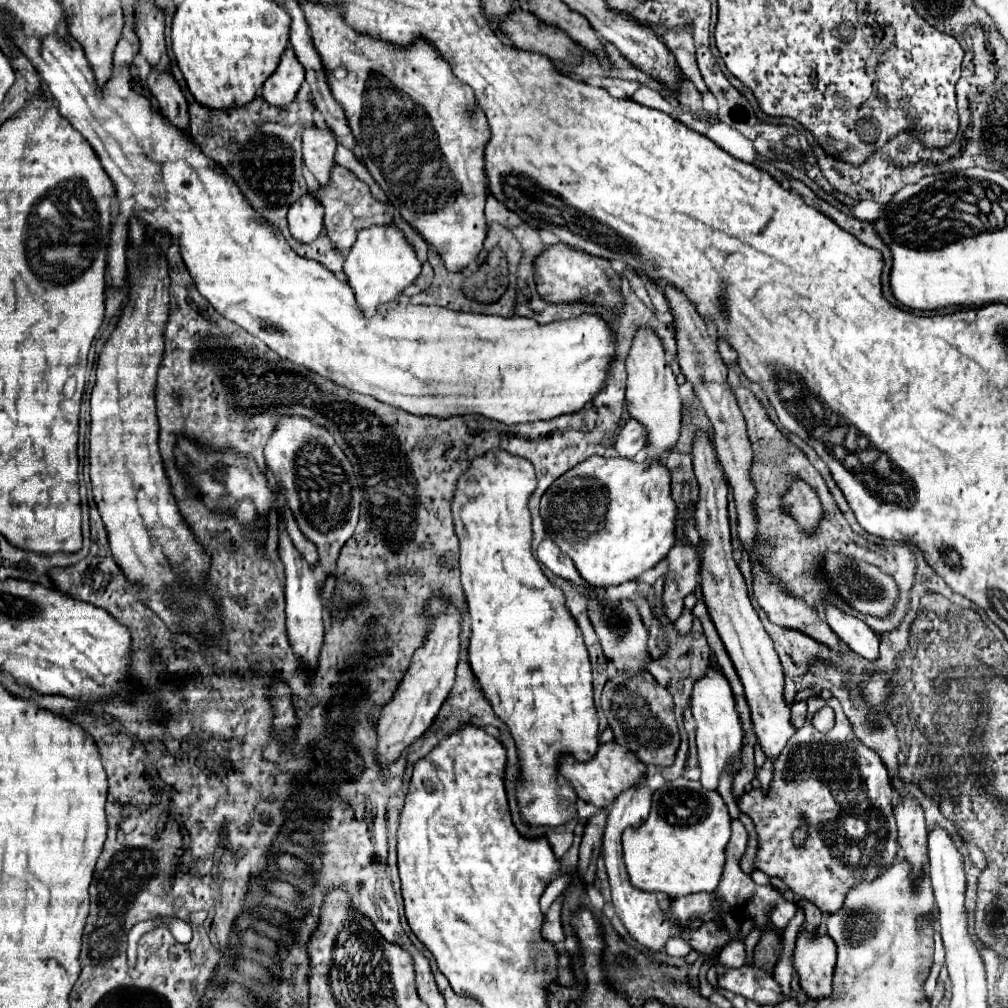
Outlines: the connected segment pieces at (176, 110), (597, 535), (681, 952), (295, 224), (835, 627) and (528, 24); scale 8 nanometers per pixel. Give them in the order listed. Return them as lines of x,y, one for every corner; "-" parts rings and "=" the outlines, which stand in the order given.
150,70
148,76
148,90
152,98
156,100
158,112
176,128
182,132
188,132
190,128
190,116
188,116
188,102
176,84
176,80
170,74
160,74
156,70
=
592,456
548,488
540,514
552,530
554,544
574,560
580,576
592,586
636,580
676,544
678,508
670,494
670,470
662,462
=
670,938
665,946
665,952
673,957
685,957
691,951
691,946
681,938
=
304,194
288,210
290,234
302,244
314,242
324,230
322,218
324,218
324,208
320,208
320,204
316,204
316,200
312,200
310,194
=
826,604
826,620
832,632
856,654
864,656
866,660
878,658
880,638
858,618
840,612
838,608
=
510,10
508,14
500,16
498,28
514,42
516,48
540,52
552,62
578,64
582,58
582,50
572,42
568,34
556,26
542,22
530,10

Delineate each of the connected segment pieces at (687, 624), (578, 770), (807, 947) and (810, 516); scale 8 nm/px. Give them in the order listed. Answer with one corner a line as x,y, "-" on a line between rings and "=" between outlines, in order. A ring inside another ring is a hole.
682,610
682,614
680,614
680,618
676,620
676,628
678,628
678,632
688,632
690,628
692,628
692,620
694,620
694,614
692,614
692,610
=
610,742
610,744
600,744
598,754
588,760
588,762
578,762
572,756
564,756
560,760
560,776
564,778
566,784
570,784
578,798
594,804
596,808
610,808
610,804
628,788
634,788
636,782
648,774
646,764
642,764
640,760
636,760
634,752
628,752
628,748
=
804,930
798,932
798,940
796,940
796,948
794,948
794,968
800,976
800,986
802,990
814,998
828,998
832,994
832,968
836,962
836,946
832,944
832,940
828,940
826,934
808,934
=
794,480
784,496
788,512
796,518
802,530
814,530
822,518
822,506
816,492
802,480

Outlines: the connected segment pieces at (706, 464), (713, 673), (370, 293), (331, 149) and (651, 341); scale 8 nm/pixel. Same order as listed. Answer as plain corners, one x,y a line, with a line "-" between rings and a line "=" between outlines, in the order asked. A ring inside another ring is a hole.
698,430
692,444
692,460
694,474
700,486
700,496
696,504
696,528
700,536
706,540
702,546
702,566
700,566
700,586
704,592
704,602
708,606
710,618
718,630
718,636
724,638
726,652
744,684
746,702
750,706
750,716
754,724
754,732
764,754
774,760
776,754
784,748
796,728
790,724
790,704
782,698
782,672
780,660
772,646
770,636
766,634
756,610
752,608
748,588
744,578
734,562
732,544
730,544
730,524
728,524
728,480
724,470
718,464
712,438
=
716,664
708,668
708,672
696,680
692,698
690,698
692,716
696,720
696,744
698,744
698,762
702,770
702,786
706,790
716,790
718,776
722,770
732,768
734,774
740,770
740,752
742,752
742,726
736,712
734,694
726,676
720,672
=
396,224
362,228
344,260
344,274
348,276
348,284
358,294
358,304
368,316
376,312
380,304
396,300
398,294
418,278
420,268
422,264
418,262
412,244
396,228
=
310,126
304,130
304,136
302,136
304,164
322,186
328,184
330,168
336,166
336,162
334,162
336,146
338,146
338,142
330,128
320,130
316,126
=
638,328
630,352
626,356
626,406
632,418
640,420
640,424
648,430
648,460
660,460
660,452
672,450
680,436
680,420
682,420
682,400
678,396
676,376
666,360
666,350
662,346
660,336
652,328

